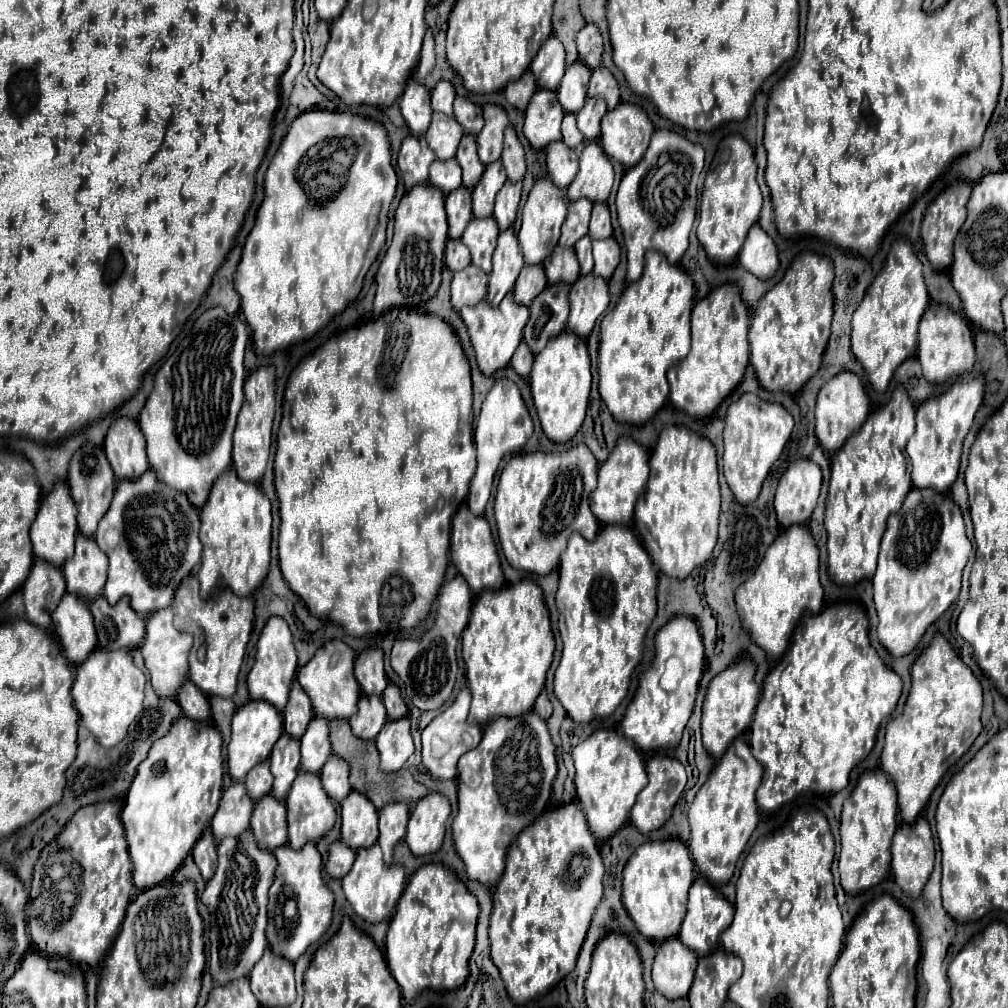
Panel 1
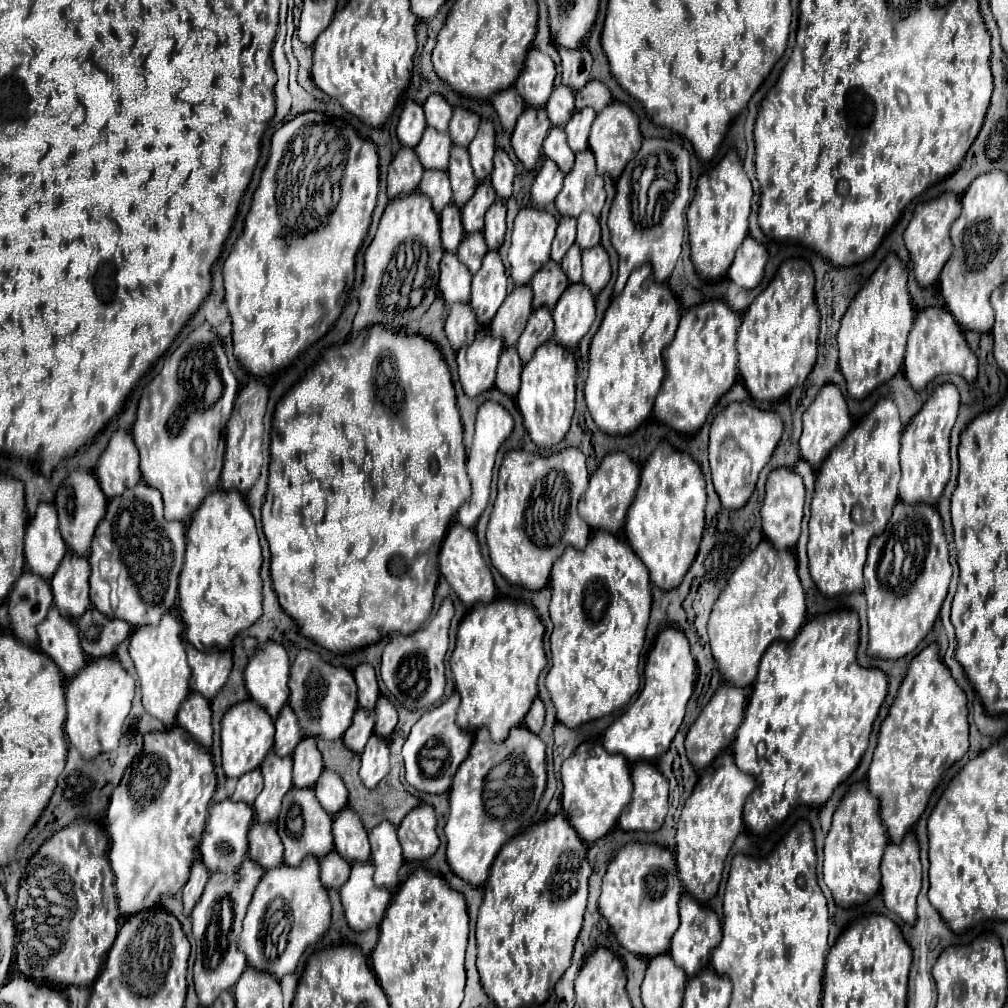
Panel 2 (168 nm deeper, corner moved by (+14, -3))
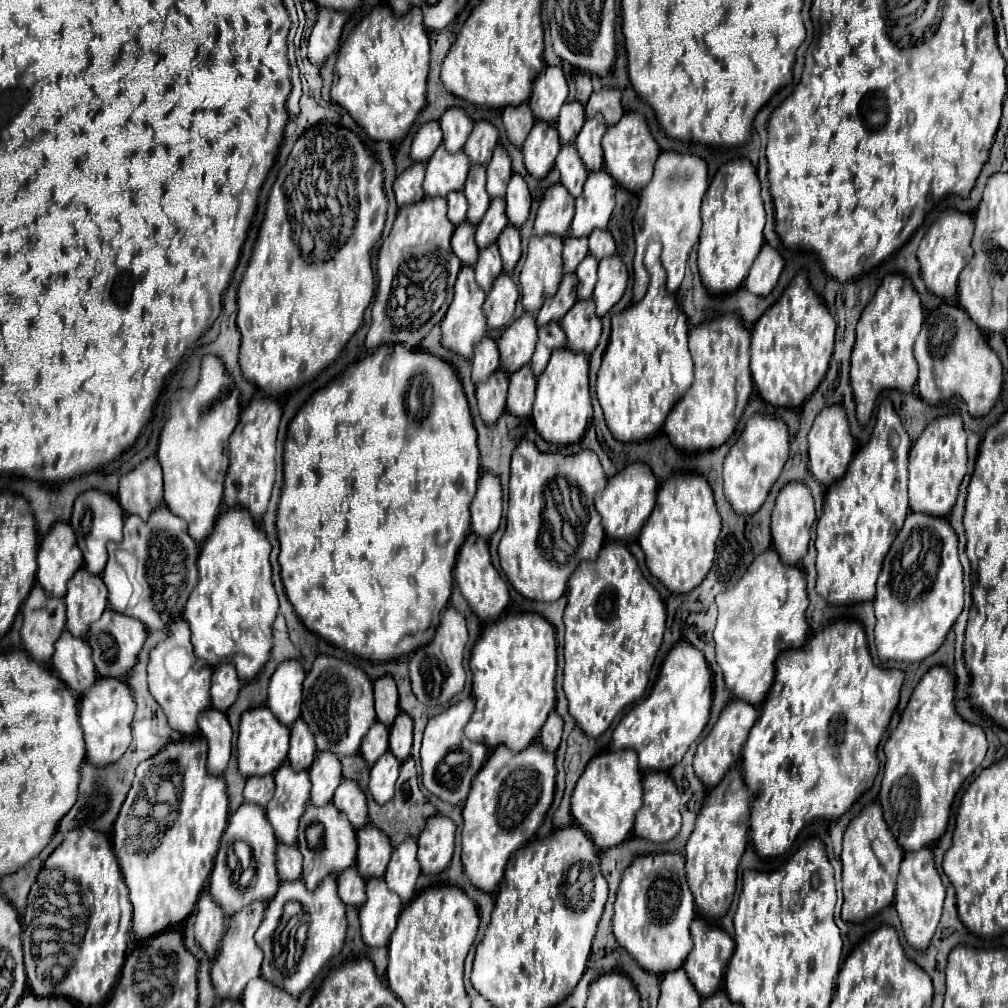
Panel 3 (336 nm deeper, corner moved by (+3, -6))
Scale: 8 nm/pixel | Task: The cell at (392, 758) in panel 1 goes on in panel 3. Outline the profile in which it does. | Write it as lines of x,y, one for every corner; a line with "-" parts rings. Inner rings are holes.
387,751
385,755
379,757
379,761
371,767
371,779
369,779
369,791
373,799
379,805
385,805
393,793
395,793
395,781
399,775
401,763

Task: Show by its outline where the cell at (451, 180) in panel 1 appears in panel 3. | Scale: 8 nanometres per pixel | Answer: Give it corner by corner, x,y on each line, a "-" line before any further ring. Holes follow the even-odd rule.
453,191
447,195
447,205
449,205
449,219
457,227
467,219
467,199
463,191

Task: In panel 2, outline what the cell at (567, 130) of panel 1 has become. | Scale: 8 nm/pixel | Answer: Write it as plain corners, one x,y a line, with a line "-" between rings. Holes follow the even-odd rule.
554,126
548,132
548,138
544,140
544,156
554,160
558,164
558,168
564,172
568,172
572,168
574,152
570,150
570,146
566,142
566,134
564,134
562,126

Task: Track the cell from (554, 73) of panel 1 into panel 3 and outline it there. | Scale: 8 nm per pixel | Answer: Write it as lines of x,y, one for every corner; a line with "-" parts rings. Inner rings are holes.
547,65
533,83
529,107
537,121
555,123
557,115
567,99
567,81
559,67

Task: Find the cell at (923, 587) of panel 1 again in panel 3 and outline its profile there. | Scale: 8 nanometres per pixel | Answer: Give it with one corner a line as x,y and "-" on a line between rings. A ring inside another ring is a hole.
909,513
877,579
875,645
881,661
923,661
945,641
963,611
957,535
947,519

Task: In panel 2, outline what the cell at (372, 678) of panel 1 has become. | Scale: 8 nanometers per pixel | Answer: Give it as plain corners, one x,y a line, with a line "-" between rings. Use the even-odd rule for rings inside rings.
362,662
360,666
354,668
354,680
358,684
358,706
372,710
378,698
378,682
374,668
368,662

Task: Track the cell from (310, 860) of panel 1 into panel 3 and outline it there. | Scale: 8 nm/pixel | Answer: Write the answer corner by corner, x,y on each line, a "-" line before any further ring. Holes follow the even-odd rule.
329,875
327,879
323,879
323,883
315,889
315,891
309,891
305,887
305,883
299,879
299,881
291,881
291,883
281,883
279,885
279,891
275,895
273,901
269,901
267,905
267,911
263,915
263,921
255,933
255,941
257,945
263,949
265,953
265,959
263,959
263,967
261,967
261,975
265,979
269,979
271,983
279,985
281,989
289,991
293,997
299,997
307,987
309,983
317,977
317,973
321,971
321,967
333,957
337,955
341,949
343,949
343,943
345,943
345,935
347,935
347,919
345,919
345,903
339,899
339,893
337,893
337,877
335,875
-
287,901
299,901
307,915
309,915
309,937
307,937
307,943
305,943
305,951
303,951
303,957
301,957
301,963
297,967
297,971
289,977
285,977
281,971
275,971
275,965
273,965
273,945
271,945
271,939
273,939
273,933
281,921
281,915
283,915
283,907

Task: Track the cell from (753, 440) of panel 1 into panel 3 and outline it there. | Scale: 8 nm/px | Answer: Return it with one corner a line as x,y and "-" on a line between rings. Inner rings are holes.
753,415
737,443
729,449
723,479
725,479
725,497
731,501
733,509
739,515
753,515
767,499
773,483
779,479
781,469
789,457
789,431
781,419
771,415

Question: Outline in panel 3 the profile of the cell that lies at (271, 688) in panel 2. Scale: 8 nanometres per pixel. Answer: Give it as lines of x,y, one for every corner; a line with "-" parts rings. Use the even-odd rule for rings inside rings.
295,659
283,661
271,677
267,705
273,711
273,715
277,715
277,719
281,719
281,723
285,723
287,727
291,727
295,719
301,715
299,711
303,679
305,671
301,663

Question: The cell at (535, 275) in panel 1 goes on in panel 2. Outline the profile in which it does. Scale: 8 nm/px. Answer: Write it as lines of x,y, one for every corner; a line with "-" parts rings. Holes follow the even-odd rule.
522,284
522,288
514,288
502,306
498,308
496,316
492,318
490,330
494,336
502,336
506,346
514,346
520,338
522,328
526,326
526,320
532,312
532,288
528,284

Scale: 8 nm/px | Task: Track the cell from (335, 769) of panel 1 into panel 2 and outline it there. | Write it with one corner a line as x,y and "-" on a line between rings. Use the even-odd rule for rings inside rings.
324,770
318,782
314,784
314,792
322,808
330,814
336,814
340,808
348,804
348,790
342,778
330,770

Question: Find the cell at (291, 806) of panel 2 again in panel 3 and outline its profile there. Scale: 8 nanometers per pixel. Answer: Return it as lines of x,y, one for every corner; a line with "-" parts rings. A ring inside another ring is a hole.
333,803
315,807
309,805
299,825
299,851
303,853
303,881
313,891
327,875
341,873
345,867
353,867
357,861
357,837
349,821
333,807

